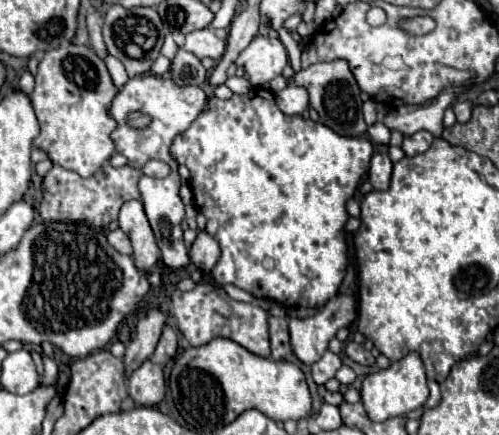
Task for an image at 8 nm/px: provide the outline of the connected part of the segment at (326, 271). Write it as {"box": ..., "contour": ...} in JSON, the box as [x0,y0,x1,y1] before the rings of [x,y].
{"box":[171,86,373,306],"contour":[[[255,86],[247,94],[233,94],[227,100],[221,98],[209,98],[207,108],[199,114],[199,118],[179,136],[175,136],[175,142],[171,144],[171,156],[189,168],[191,172],[191,190],[195,196],[195,206],[203,216],[207,218],[207,228],[205,232],[211,234],[219,244],[221,244],[221,258],[217,266],[213,268],[213,280],[219,286],[233,284],[237,288],[243,288],[251,292],[255,298],[269,298],[275,300],[283,306],[323,306],[329,298],[333,298],[343,282],[343,276],[347,272],[347,244],[343,238],[345,224],[347,224],[347,212],[345,204],[347,200],[355,194],[361,178],[367,174],[371,156],[373,156],[373,146],[365,136],[359,138],[343,138],[341,134],[335,134],[329,126],[323,126],[321,122],[313,122],[311,118],[303,116],[287,116],[283,114],[277,104],[275,96],[271,90]]]}

